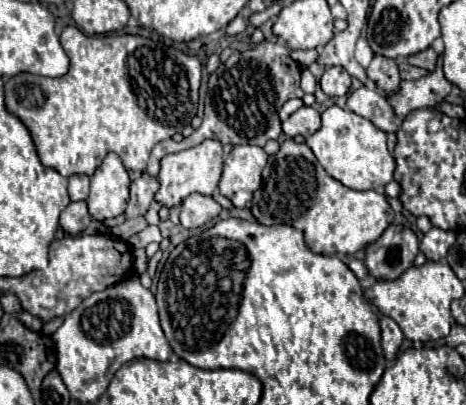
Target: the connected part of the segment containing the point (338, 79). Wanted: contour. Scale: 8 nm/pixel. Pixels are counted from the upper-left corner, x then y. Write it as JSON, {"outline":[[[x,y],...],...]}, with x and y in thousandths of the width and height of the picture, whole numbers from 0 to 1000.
{"outline":[[[710,163],[693,178],[685,207],[702,237],[740,237],[753,217],[753,188],[740,178],[740,168]]]}

